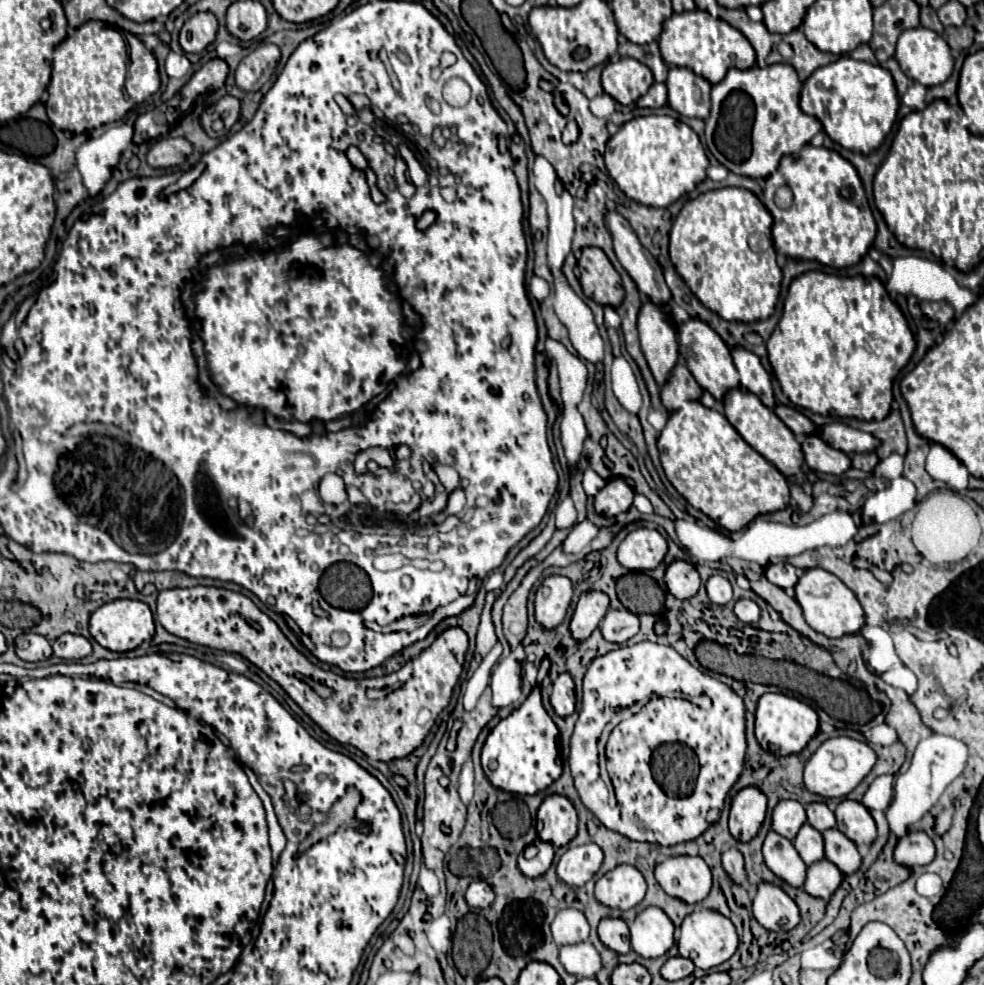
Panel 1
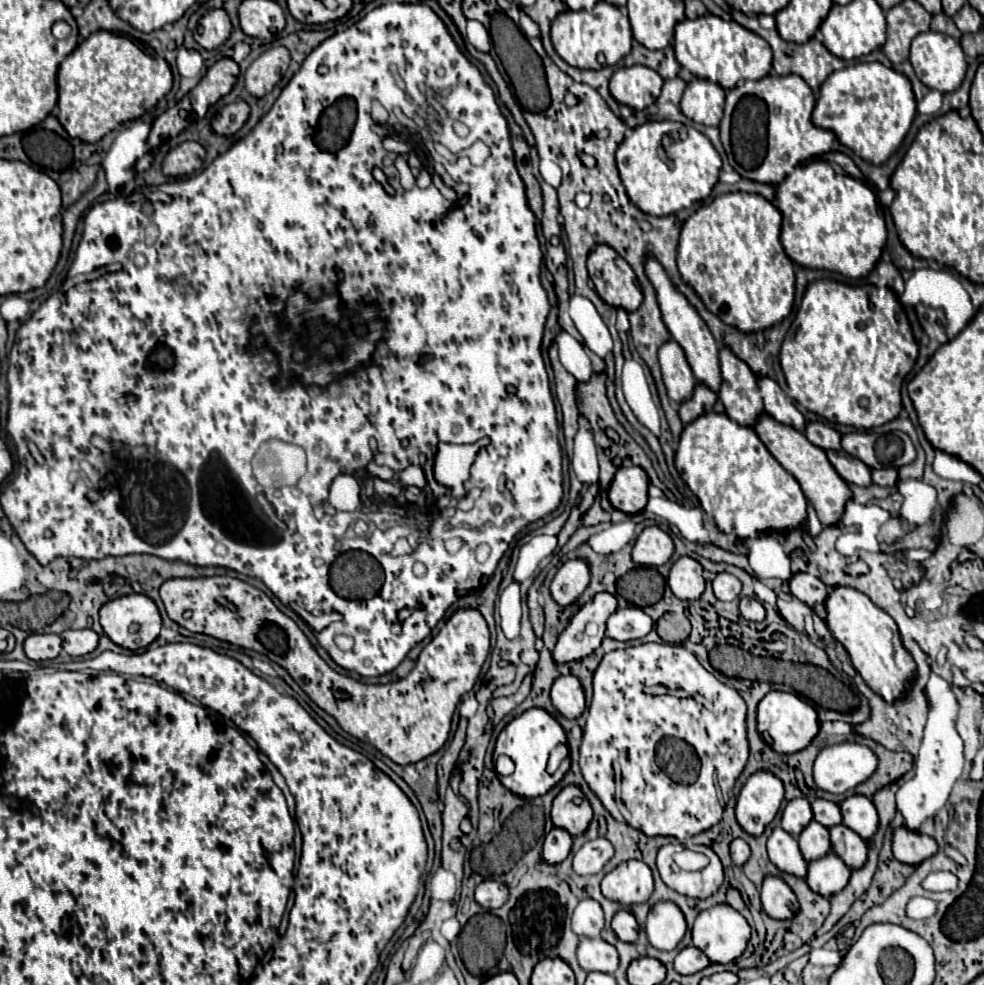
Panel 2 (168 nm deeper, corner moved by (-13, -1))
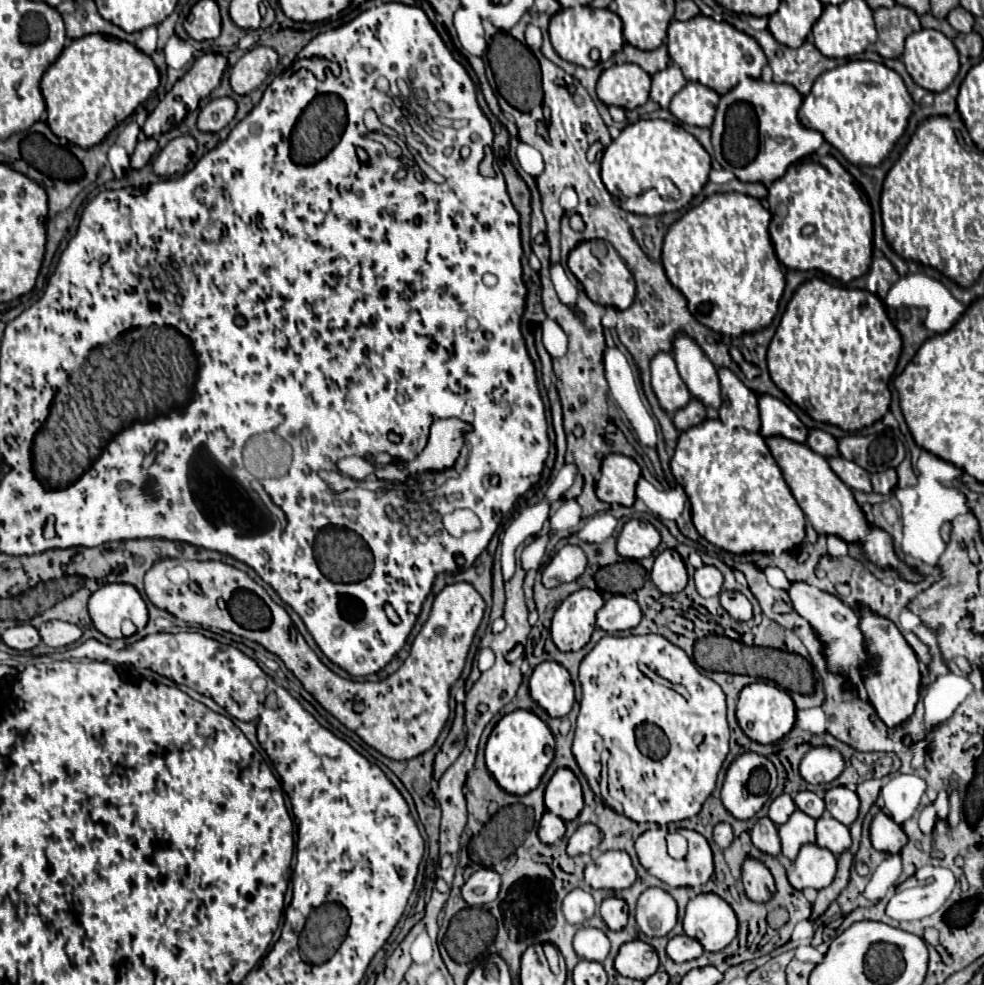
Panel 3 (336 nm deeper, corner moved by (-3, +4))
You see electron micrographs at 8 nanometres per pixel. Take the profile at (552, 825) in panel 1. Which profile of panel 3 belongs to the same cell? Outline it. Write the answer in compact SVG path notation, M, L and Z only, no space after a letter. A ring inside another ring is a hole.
M559 768L545 788L547 810L563 820L573 820L583 810L583 792L577 776L569 768Z

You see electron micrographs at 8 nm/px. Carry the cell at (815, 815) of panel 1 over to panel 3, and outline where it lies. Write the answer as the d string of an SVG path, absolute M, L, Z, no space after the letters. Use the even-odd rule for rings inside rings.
M799 792L795 796L795 804L801 812L809 814L811 818L821 818L825 814L825 802L823 798L819 798L815 792Z

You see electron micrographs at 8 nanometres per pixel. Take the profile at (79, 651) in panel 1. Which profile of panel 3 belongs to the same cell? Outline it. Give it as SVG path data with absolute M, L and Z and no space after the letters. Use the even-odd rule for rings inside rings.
M51 620L45 622L39 628L39 636L47 646L53 648L63 648L63 646L71 646L81 638L81 628L71 624L71 622L61 622L61 620Z

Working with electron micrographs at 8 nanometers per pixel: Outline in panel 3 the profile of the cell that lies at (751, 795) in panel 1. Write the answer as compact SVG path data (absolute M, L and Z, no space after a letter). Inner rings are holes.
M745 752L745 754L737 756L725 772L725 782L721 788L721 802L739 820L753 818L769 798L767 794L753 796L747 792L747 780L749 780L751 772L759 766L771 774L771 788L769 790L774 790L778 783L777 771L773 762L761 754Z

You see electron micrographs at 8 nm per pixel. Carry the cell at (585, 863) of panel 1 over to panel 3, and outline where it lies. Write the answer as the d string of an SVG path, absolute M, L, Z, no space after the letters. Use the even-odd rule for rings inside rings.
M581 824L575 834L569 838L567 844L567 854L577 856L577 854L589 854L593 848L599 846L603 834L595 824Z

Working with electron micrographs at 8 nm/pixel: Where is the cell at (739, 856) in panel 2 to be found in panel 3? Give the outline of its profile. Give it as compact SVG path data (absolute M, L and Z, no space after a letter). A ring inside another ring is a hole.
M719 822L719 824L713 828L713 840L715 840L715 844L717 844L721 850L727 848L727 846L733 842L733 830L731 830L731 824Z

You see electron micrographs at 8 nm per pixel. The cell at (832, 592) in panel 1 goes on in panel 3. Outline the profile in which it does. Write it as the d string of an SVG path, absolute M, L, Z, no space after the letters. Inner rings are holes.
M859 608L859 618L861 618L861 630L867 638L867 650L871 654L879 656L879 662L873 668L865 668L863 672L863 682L869 694L869 702L873 704L877 716L885 722L889 728L897 728L899 724L907 722L915 706L919 702L919 688L921 688L921 672L919 672L919 662L911 646L907 646L903 634L897 630L893 622L887 622L887 618L875 618L871 610Z

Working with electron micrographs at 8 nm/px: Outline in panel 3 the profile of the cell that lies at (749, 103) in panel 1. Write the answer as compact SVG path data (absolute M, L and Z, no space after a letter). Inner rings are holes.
M743 78L733 90L721 96L717 106L717 118L723 118L725 126L721 134L721 160L717 162L741 182L771 186L793 162L815 154L823 144L823 136L817 130L805 128L799 122L797 112L801 102L803 98L793 86Z

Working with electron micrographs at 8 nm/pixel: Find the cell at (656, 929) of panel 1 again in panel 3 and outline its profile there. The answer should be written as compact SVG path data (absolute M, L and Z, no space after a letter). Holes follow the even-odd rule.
M647 888L637 902L637 924L649 938L669 934L677 924L677 902L661 888Z

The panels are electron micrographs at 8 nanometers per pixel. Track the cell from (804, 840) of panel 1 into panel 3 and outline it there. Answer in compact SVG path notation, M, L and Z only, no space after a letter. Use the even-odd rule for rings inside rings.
M795 810L785 824L779 828L779 840L781 840L781 854L793 860L803 844L815 842L815 820L807 816L801 810Z

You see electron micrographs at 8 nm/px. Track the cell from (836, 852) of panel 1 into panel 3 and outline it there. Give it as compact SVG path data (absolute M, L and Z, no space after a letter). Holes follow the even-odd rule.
M823 814L817 820L817 846L831 850L835 856L839 856L847 846L851 846L849 828L843 826L839 820L835 820L829 814Z

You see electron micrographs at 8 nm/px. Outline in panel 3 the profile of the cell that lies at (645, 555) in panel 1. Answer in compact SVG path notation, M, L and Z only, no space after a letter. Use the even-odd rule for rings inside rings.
M627 520L617 538L617 552L629 560L641 560L655 552L661 536L657 528L647 520Z

